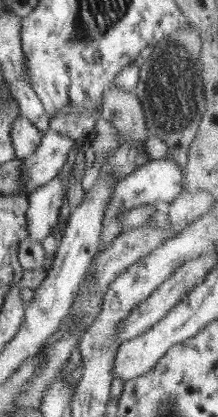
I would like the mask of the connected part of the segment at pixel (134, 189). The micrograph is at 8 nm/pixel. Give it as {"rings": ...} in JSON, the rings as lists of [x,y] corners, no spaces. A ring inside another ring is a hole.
{"rings":[[[150,158],[143,166],[140,166],[130,175],[124,176],[115,185],[109,204],[103,213],[103,228],[97,255],[116,237],[122,233],[123,227],[119,223],[119,217],[123,211],[132,209],[135,205],[155,204],[158,201],[171,203],[182,189],[183,173],[175,160],[170,158]]]}

